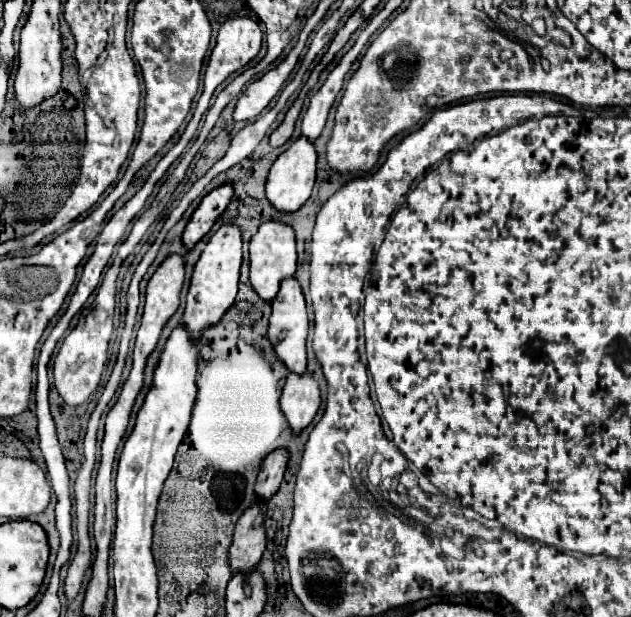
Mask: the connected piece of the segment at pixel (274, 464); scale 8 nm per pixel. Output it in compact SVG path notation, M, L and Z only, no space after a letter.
M277 448L273 450L273 454L265 456L255 484L255 494L259 500L269 500L277 492L283 480L287 462L289 462L289 452L285 448Z

